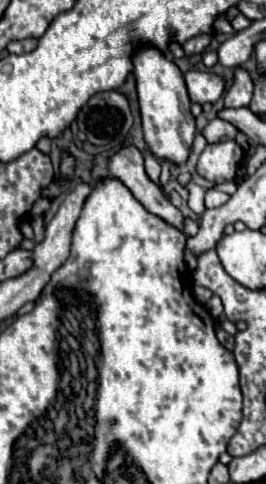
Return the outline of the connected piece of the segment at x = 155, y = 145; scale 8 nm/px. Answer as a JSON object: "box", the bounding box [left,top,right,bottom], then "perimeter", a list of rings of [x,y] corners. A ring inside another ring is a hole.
{"box":[131,46,195,164],"perimeter":[[[139,46],[135,54],[131,56],[133,62],[133,76],[137,84],[137,96],[141,106],[141,118],[143,118],[143,132],[145,142],[149,150],[161,160],[167,158],[169,162],[183,164],[189,156],[193,136],[195,136],[195,118],[191,114],[191,102],[187,96],[185,80],[181,70],[175,62],[171,62],[161,50],[155,46]]]}

